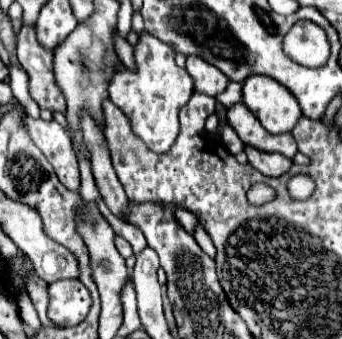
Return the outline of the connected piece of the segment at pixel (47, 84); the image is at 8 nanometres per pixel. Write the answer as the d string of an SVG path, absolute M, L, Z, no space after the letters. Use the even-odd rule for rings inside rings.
M24 26L18 34L16 54L20 66L26 70L30 84L30 96L38 102L40 108L48 108L50 112L66 112L66 100L56 86L52 62L54 62L54 50L44 48L38 38L34 26Z

